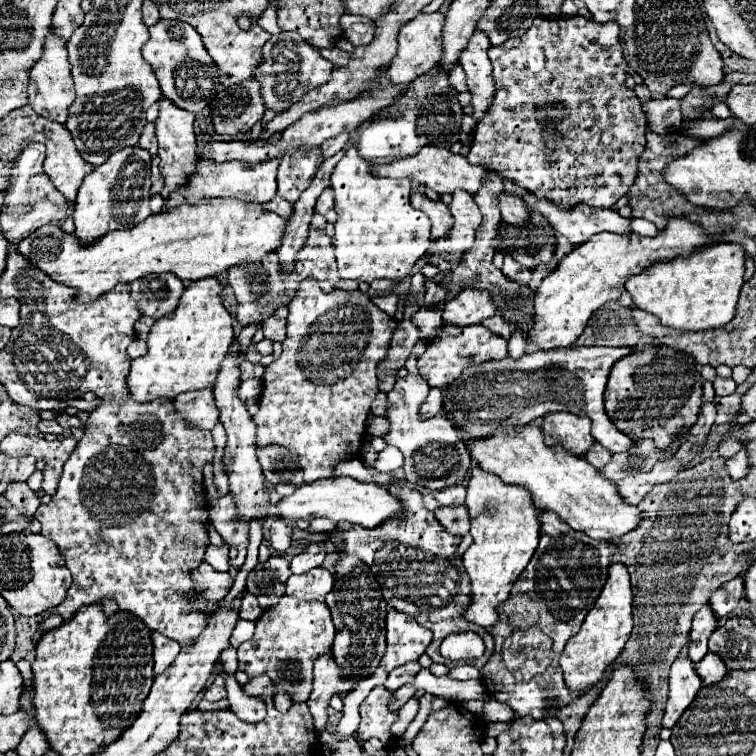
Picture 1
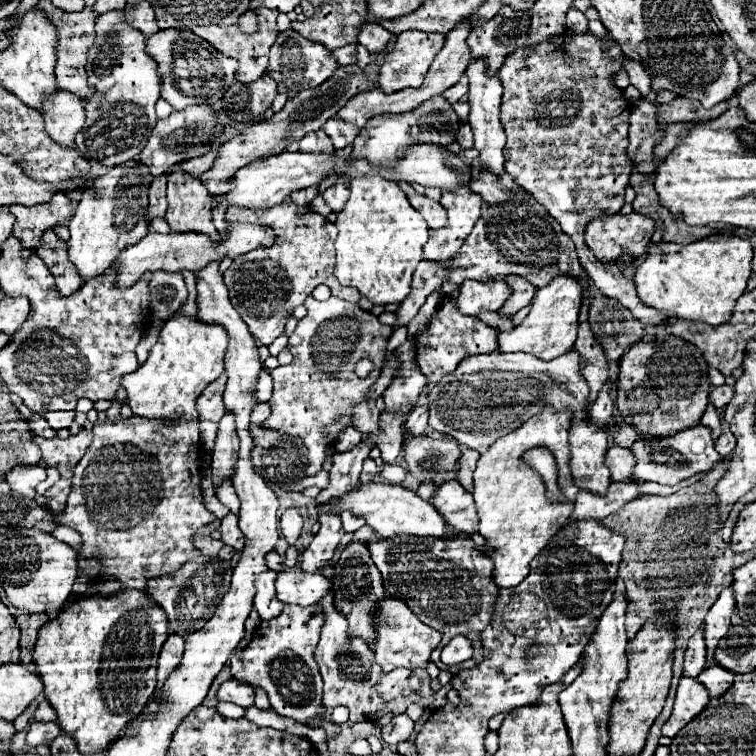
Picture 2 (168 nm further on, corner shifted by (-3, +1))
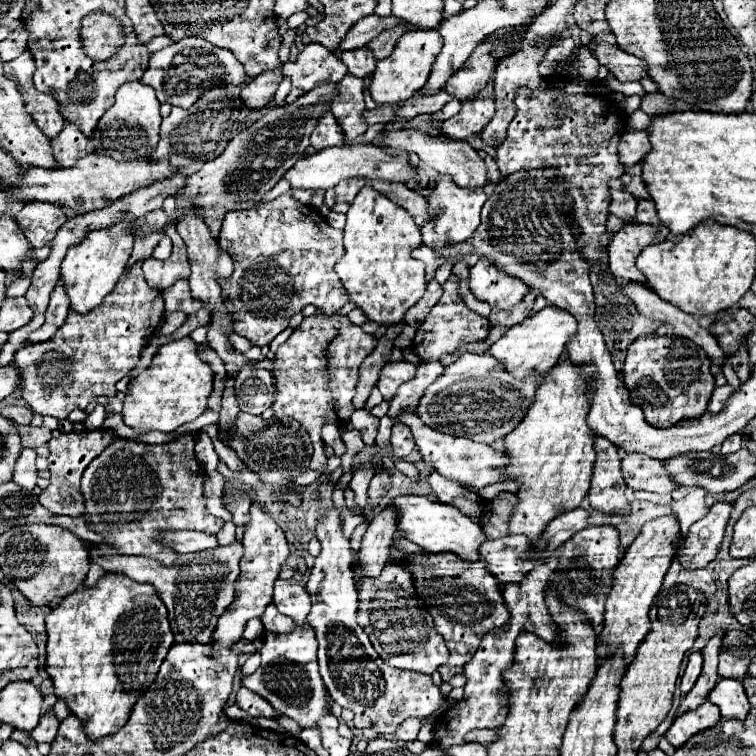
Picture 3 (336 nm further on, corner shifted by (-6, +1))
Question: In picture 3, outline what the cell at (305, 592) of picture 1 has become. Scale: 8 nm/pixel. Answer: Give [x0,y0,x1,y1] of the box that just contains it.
[272,579,312,623]

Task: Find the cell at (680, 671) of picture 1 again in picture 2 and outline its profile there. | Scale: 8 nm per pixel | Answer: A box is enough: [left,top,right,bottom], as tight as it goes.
[663,677,709,737]

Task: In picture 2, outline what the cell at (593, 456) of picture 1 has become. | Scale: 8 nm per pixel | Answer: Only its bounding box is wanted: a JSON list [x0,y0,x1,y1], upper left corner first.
[605,445,635,481]

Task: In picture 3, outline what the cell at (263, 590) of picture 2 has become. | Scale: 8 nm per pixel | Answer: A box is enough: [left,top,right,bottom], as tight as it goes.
[260,603,294,633]

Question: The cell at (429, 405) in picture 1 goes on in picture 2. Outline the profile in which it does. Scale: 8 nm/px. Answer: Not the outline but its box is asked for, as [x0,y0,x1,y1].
[405,405,429,435]

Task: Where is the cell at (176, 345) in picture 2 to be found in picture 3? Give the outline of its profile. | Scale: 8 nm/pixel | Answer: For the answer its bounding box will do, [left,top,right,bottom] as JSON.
[122,339,214,433]

